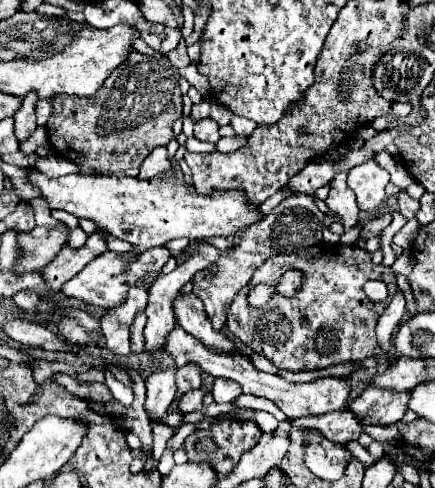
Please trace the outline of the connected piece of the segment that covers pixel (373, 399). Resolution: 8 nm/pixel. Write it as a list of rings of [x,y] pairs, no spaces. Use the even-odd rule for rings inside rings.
[[[367,388],[349,404],[349,410],[365,426],[371,424],[389,426],[403,418],[407,410],[407,400],[409,400],[409,392],[393,394],[391,390]]]

